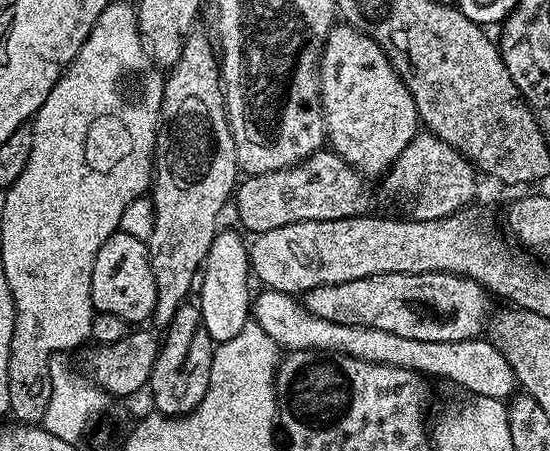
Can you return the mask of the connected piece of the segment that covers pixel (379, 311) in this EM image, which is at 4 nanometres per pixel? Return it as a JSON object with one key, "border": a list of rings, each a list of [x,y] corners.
{"border":[[[385,273],[348,283],[321,285],[304,294],[306,310],[320,319],[345,325],[374,327],[376,331],[392,331],[392,335],[404,335],[404,339],[428,343],[448,343],[482,337],[492,316],[490,300],[491,294],[481,281],[474,281],[460,273]]]}

